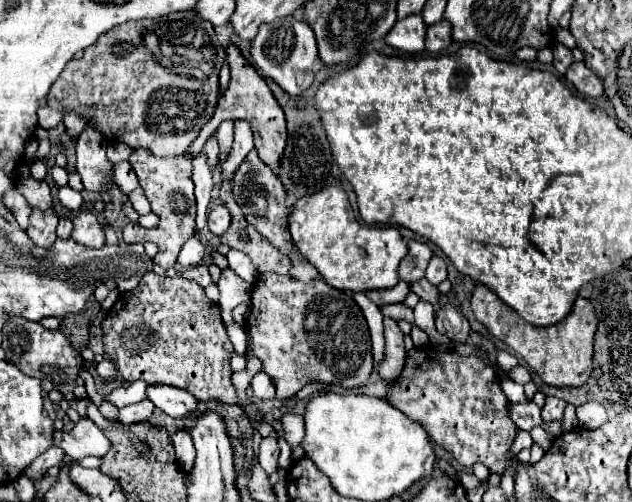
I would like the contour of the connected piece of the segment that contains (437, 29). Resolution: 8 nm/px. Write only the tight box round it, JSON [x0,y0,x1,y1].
[426,21,452,53]

